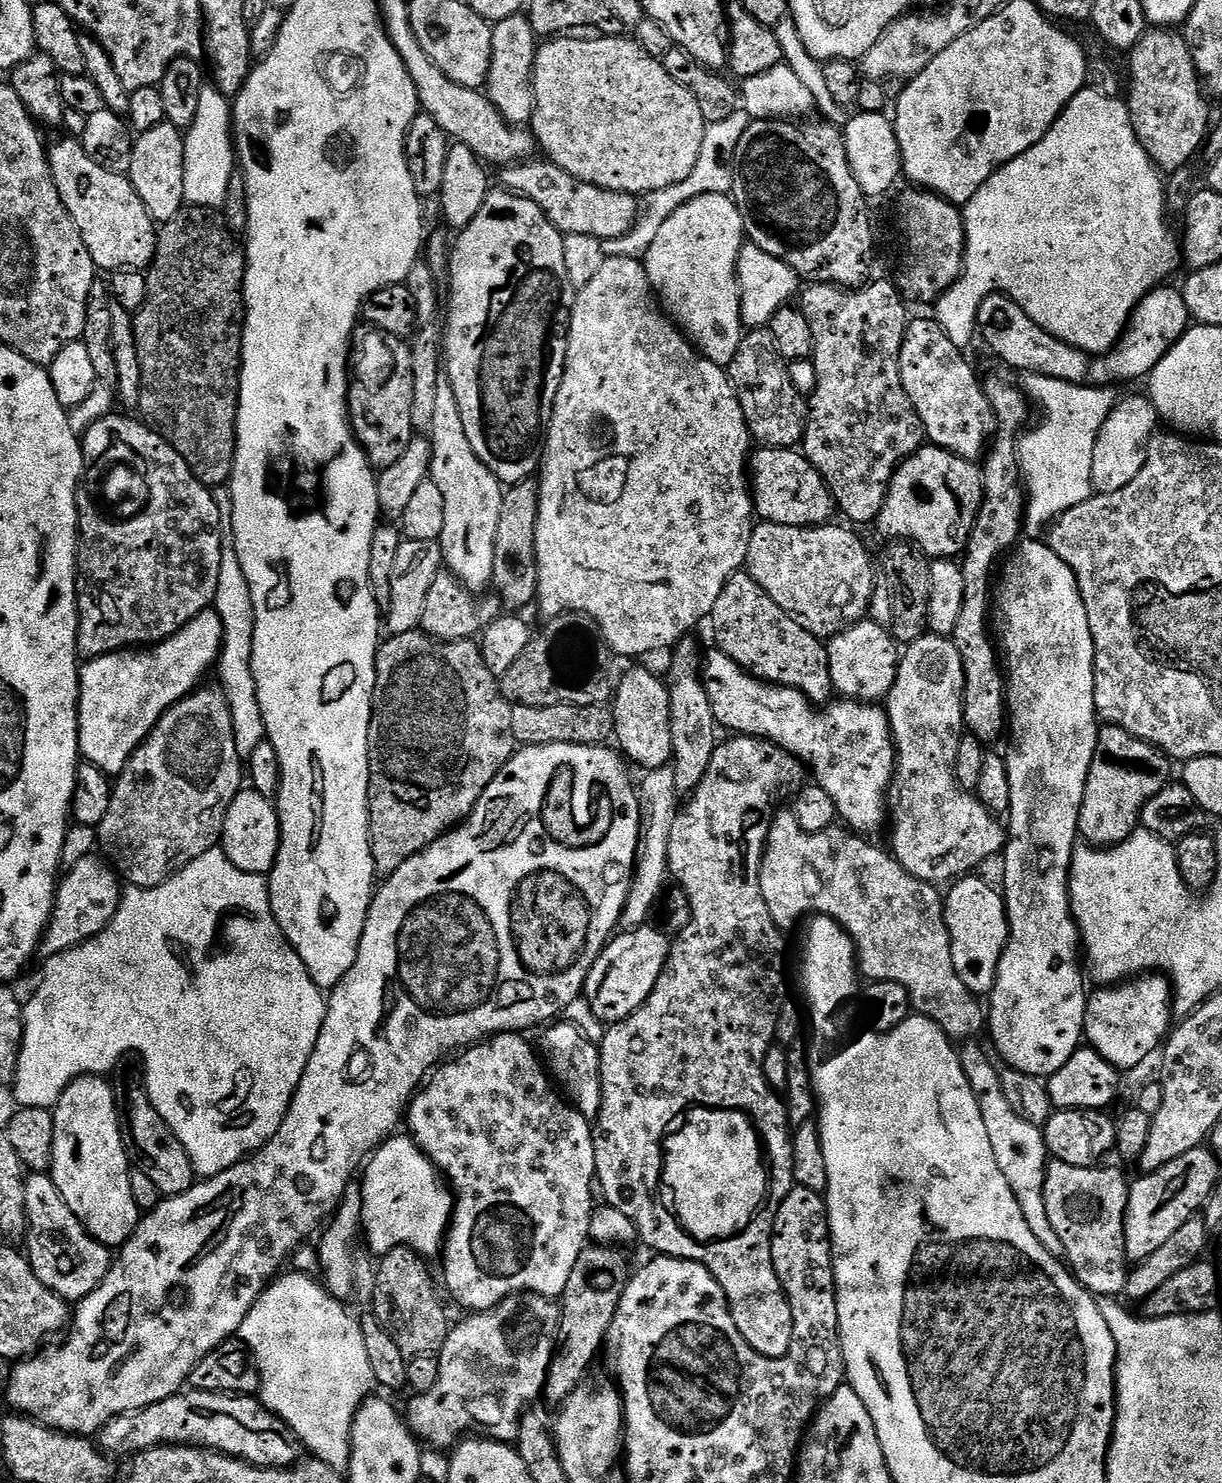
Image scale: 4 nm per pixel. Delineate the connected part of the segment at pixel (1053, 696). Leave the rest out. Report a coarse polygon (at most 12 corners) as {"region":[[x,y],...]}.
{"region":[[1019,543],[1007,669],[1008,945],[986,1008],[1009,1069],[1084,1040],[1070,873],[1098,739],[1077,576]]}

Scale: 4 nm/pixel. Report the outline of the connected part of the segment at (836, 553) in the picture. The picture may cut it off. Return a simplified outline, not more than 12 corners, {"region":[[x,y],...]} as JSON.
{"region":[[836,522],[753,527],[748,575],[821,638],[869,615],[878,572]]}

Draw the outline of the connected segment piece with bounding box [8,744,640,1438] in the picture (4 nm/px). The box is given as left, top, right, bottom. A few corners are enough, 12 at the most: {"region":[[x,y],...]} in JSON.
{"region":[[534,744],[373,895],[278,1134],[161,1199],[13,1367],[177,1395],[445,1057],[555,1021],[638,788]]}

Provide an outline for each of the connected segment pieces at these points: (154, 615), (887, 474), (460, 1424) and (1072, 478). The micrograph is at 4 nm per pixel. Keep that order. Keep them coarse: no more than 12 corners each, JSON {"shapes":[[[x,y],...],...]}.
{"shapes":[[[155,428],[82,433],[77,649],[216,603],[213,489]],[[891,279],[809,283],[802,451],[839,515],[879,521],[926,444]],[[533,1292],[453,1323],[417,1441],[501,1444],[541,1399],[560,1305]],[[1029,375],[1044,417],[1019,437],[1027,515],[1094,494],[1108,386]]]}

